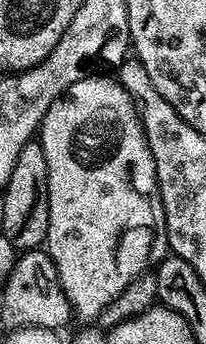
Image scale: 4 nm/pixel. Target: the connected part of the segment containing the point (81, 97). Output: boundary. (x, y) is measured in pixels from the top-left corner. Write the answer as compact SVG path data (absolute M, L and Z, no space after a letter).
M90 76L79 80L75 84L71 84L68 94L59 97L55 100L55 104L51 104L51 108L47 108L47 116L43 116L41 121L41 128L39 131L39 141L41 147L43 148L43 156L47 158L47 192L49 193L49 227L47 228L47 236L44 240L44 245L47 247L47 252L51 256L51 260L55 264L57 269L57 275L59 276L59 284L63 288L65 295L69 300L70 307L75 308L81 314L86 314L86 319L93 320L98 317L98 314L101 313L105 306L109 305L122 291L128 286L131 281L135 278L140 278L141 275L144 275L146 271L150 269L149 266L149 257L153 257L153 260L160 260L166 257L167 254L167 243L165 240L165 213L163 212L163 204L161 203L161 193L157 187L157 177L155 176L155 160L151 156L151 148L147 144L145 139L145 129L141 126L141 117L137 115L137 103L134 102L133 97L127 93L124 88L122 88L120 82L117 81L116 77L109 76L109 78L97 78L101 76Z

